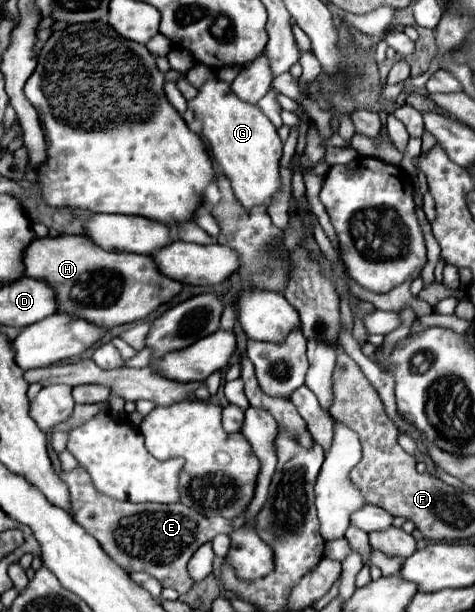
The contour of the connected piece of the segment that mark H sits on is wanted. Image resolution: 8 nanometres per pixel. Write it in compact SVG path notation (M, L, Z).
M59 235L35 239L25 249L25 275L47 279L57 289L59 313L75 315L107 329L145 319L159 305L169 303L183 283L165 277L151 255L115 253L95 247L85 235Z

